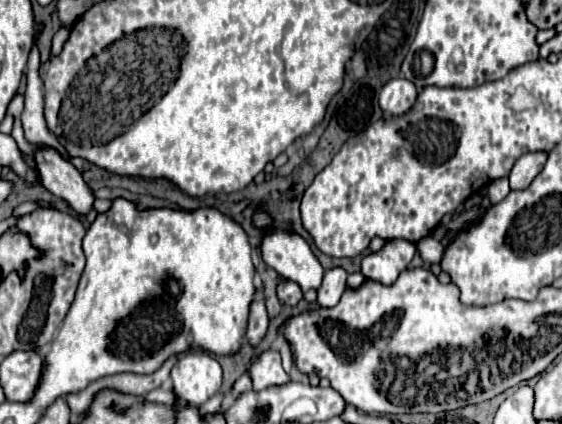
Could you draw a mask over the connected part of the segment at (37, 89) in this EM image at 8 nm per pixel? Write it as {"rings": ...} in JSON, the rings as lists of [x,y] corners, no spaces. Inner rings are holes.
{"rings":[[[35,45],[29,53],[29,65],[27,65],[27,91],[25,91],[25,109],[21,113],[21,125],[25,131],[27,141],[31,143],[43,143],[56,148],[60,153],[69,155],[66,149],[60,145],[57,136],[47,131],[45,117],[43,117],[43,81],[39,75],[41,59],[39,59],[39,47]]]}

